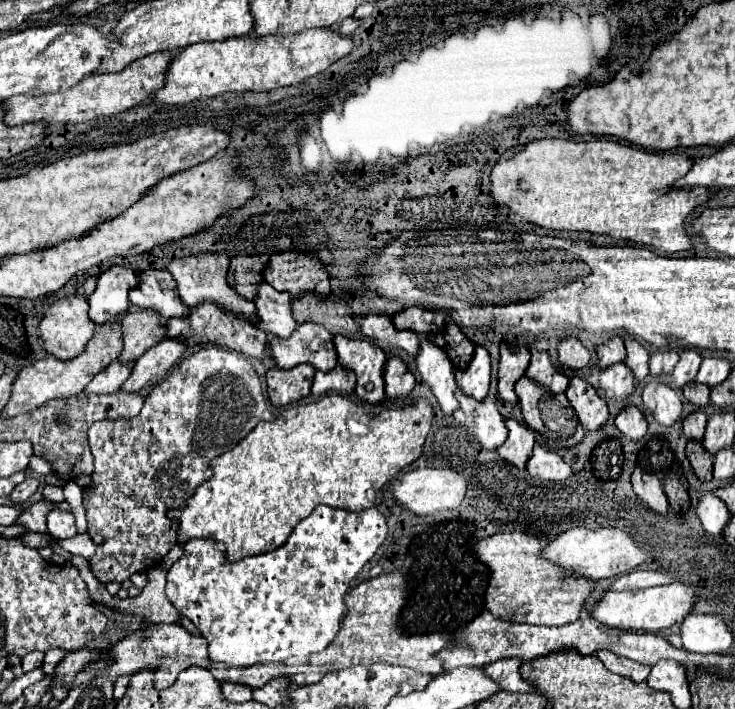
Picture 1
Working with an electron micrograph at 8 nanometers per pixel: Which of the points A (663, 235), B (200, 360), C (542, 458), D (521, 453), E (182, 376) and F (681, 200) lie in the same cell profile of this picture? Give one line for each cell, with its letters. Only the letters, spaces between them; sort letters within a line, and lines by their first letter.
A F
B E
C
D

